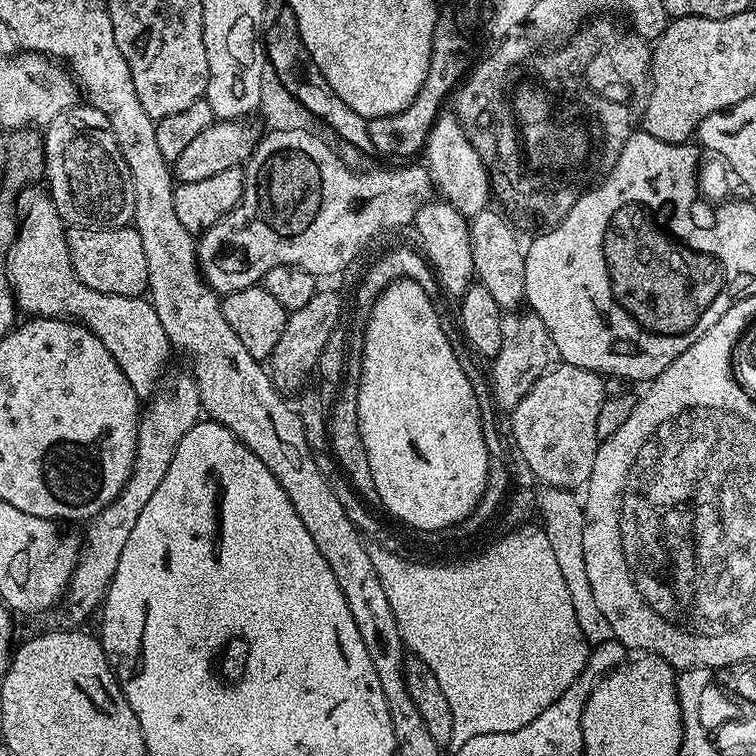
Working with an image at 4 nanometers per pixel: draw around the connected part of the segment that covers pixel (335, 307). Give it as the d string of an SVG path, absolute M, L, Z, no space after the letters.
M324 290L316 291L314 298L310 298L310 302L306 302L306 306L302 306L301 309L289 311L288 321L282 330L282 338L278 338L278 346L274 346L272 355L266 361L268 374L272 377L272 385L277 392L299 393L308 384L306 383L308 375L313 375L323 347L330 339L330 334L341 327L340 315L343 312L339 294L324 292Z

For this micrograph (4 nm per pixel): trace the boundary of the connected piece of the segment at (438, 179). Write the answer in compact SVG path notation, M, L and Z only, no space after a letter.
M440 114L437 117L428 136L427 152L426 167L432 174L435 191L445 201L468 218L478 215L483 208L489 207L488 195L490 198L494 192L493 185L490 183L489 169L472 145L469 133L465 131L455 115Z

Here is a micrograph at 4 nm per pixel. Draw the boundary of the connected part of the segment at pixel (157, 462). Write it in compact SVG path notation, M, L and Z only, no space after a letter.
M188 374L175 378L168 388L161 387L155 391L145 403L140 415L138 438L136 439L135 466L132 468L126 486L91 520L87 521L88 536L83 537L80 561L76 563L74 574L68 583L68 591L62 601L64 616L69 625L80 626L92 611L99 609L104 602L110 582L114 578L114 570L118 570L118 558L122 558L122 549L126 546L126 538L134 530L134 522L142 515L146 502L150 502L154 490L162 478L166 478L166 470L174 460L178 444L182 442L186 431L195 426L201 419L203 408L200 404L200 391L195 379Z

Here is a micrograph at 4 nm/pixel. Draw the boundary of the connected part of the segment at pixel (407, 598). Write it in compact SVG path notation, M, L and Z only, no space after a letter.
M529 522L520 528L513 528L504 532L501 540L496 540L485 552L464 560L461 564L415 564L412 560L403 560L400 554L388 552L382 545L372 542L368 544L370 562L374 562L374 570L378 570L378 578L382 582L382 591L390 602L390 610L394 612L394 622L398 622L398 634L402 634L405 649L415 659L426 662L430 670L434 670L434 678L438 678L438 686L442 686L442 694L446 694L446 702L450 702L450 714L454 714L454 734L451 747L453 749L466 746L470 738L478 734L506 734L510 730L522 730L522 726L530 726L542 710L547 710L570 690L570 682L582 674L588 661L590 645L583 637L581 627L578 626L574 605L570 600L570 593L566 590L565 579L554 555L553 547L544 533L544 529Z

